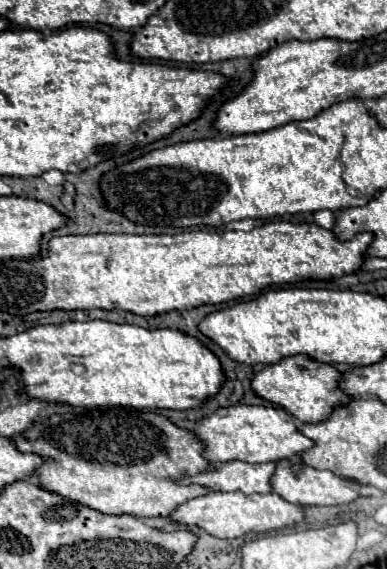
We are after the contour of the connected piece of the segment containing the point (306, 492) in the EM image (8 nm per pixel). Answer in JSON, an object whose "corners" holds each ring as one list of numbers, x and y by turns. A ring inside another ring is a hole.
{"corners":[[287,458,275,462,275,472,271,476,271,488,283,500,287,500,291,504,299,504,299,506,347,504,347,502,351,502,359,496,359,484,357,482,339,478,329,470,315,470,315,468,309,468,309,466,301,466,299,470,295,470,293,462,287,460]]}

